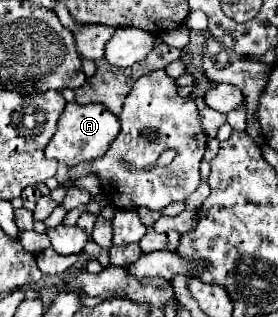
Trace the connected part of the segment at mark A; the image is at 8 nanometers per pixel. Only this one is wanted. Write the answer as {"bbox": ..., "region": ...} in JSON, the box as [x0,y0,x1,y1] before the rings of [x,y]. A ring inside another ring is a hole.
{"bbox":[46,102,120,168],"region":[[[70,102],[70,104],[66,104],[64,114],[58,120],[58,130],[56,130],[54,138],[46,146],[46,158],[54,158],[60,164],[66,164],[70,168],[80,162],[96,160],[110,148],[110,144],[116,140],[118,132],[120,132],[118,118],[112,112],[104,110],[104,106],[100,106],[100,104],[80,106],[76,102]]]}

